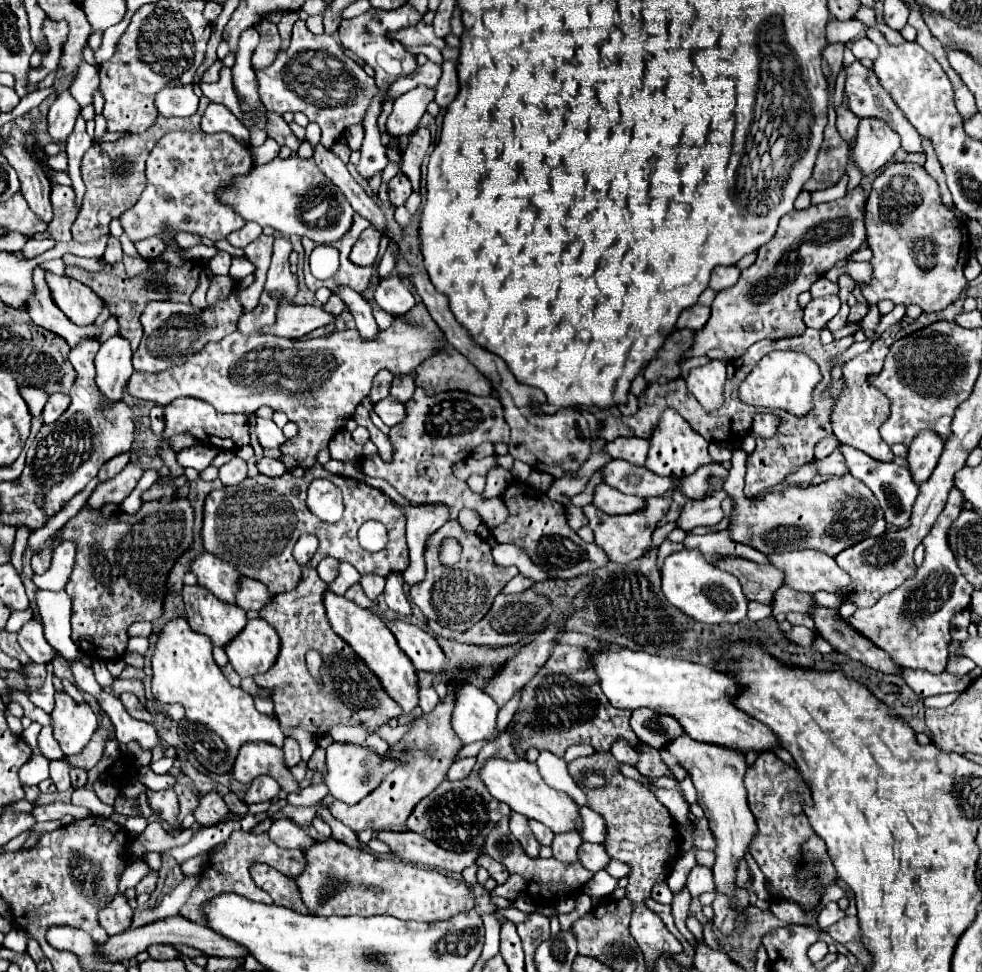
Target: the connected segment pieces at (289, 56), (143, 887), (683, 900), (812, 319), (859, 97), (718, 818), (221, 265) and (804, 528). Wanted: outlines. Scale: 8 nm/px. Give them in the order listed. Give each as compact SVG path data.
M304 20L294 24L290 46L286 50L278 50L276 60L270 66L256 70L256 80L260 86L260 98L268 110L276 114L306 114L310 122L320 126L320 144L326 148L330 148L348 126L364 120L366 108L376 94L374 78L370 78L362 66L346 56L342 46L332 36L312 34Z
M152 870L148 876L144 876L144 878L136 884L136 894L144 894L144 892L152 894L154 888L156 888L156 882L158 882L158 872Z
M684 888L682 892L678 892L678 894L674 894L674 902L672 902L672 916L674 916L674 920L676 920L676 928L690 940L690 944L694 946L694 936L690 934L690 930L686 928L686 924L684 924L684 920L686 920L686 916L688 916L688 908L690 908L690 900L692 900L692 896L690 896L690 892Z
M824 296L824 298L814 298L810 304L804 308L804 324L808 328L822 330L828 320L832 320L840 310L840 298L838 296Z
M858 60L844 66L846 70L846 84L844 84L844 96L848 100L848 106L850 110L858 116L858 118L878 118L882 122L888 122L888 126L892 126L898 134L900 134L900 140L902 140L902 150L908 152L908 154L914 154L914 152L920 152L920 154L926 154L924 148L922 148L922 140L918 136L918 132L908 124L908 120L904 118L904 114L896 108L896 104L892 102L892 98L884 92L884 88L878 84L878 78L872 70L866 70Z
M686 734L676 738L674 742L668 744L666 748L670 754L674 754L682 766L692 774L692 782L698 792L698 804L704 810L704 816L708 818L708 824L712 828L712 836L716 838L716 860L714 860L714 884L716 890L722 894L732 894L736 892L736 870L740 860L744 860L744 854L748 852L752 838L756 834L756 822L754 816L748 808L746 802L746 788L744 788L744 772L746 772L746 762L744 754L734 752L730 748L722 746L712 746L698 742L694 738L688 738Z
M218 252L218 254L208 262L208 266L210 266L210 270L212 270L214 274L226 276L226 274L228 274L228 268L230 268L230 262L232 262L232 258L230 258L228 252Z
M734 450L730 476L722 486L734 504L734 510L728 518L728 532L734 542L752 546L766 556L790 550L820 550L836 556L870 536L882 536L886 530L886 520L876 496L866 484L850 474L832 476L830 480L808 488L786 486L768 492L764 498L746 498L744 484L740 482L740 472L746 470L744 462L746 454L742 450Z

